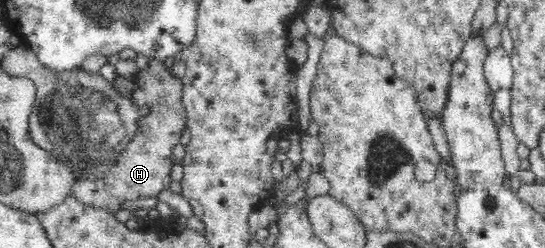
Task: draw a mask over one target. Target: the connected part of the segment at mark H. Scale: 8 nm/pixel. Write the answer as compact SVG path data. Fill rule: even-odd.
M149 61L149 67L140 71L134 82L132 96L136 104L146 113L140 131L126 149L119 154L118 161L106 177L94 180L78 179L70 195L77 201L116 212L124 200L152 198L169 188L171 183L172 149L178 143L187 121L183 105L179 100L181 80L170 73L164 64Z

